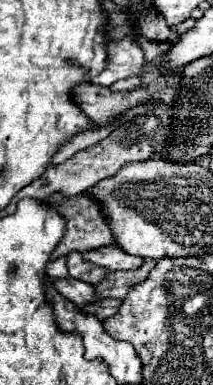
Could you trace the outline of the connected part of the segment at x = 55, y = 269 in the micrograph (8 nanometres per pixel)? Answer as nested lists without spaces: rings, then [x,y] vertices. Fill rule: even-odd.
[[[57,258],[57,260],[49,262],[49,264],[47,264],[47,268],[45,268],[45,272],[47,272],[47,276],[49,276],[51,280],[55,280],[55,278],[63,278],[63,276],[67,274],[65,258]]]

